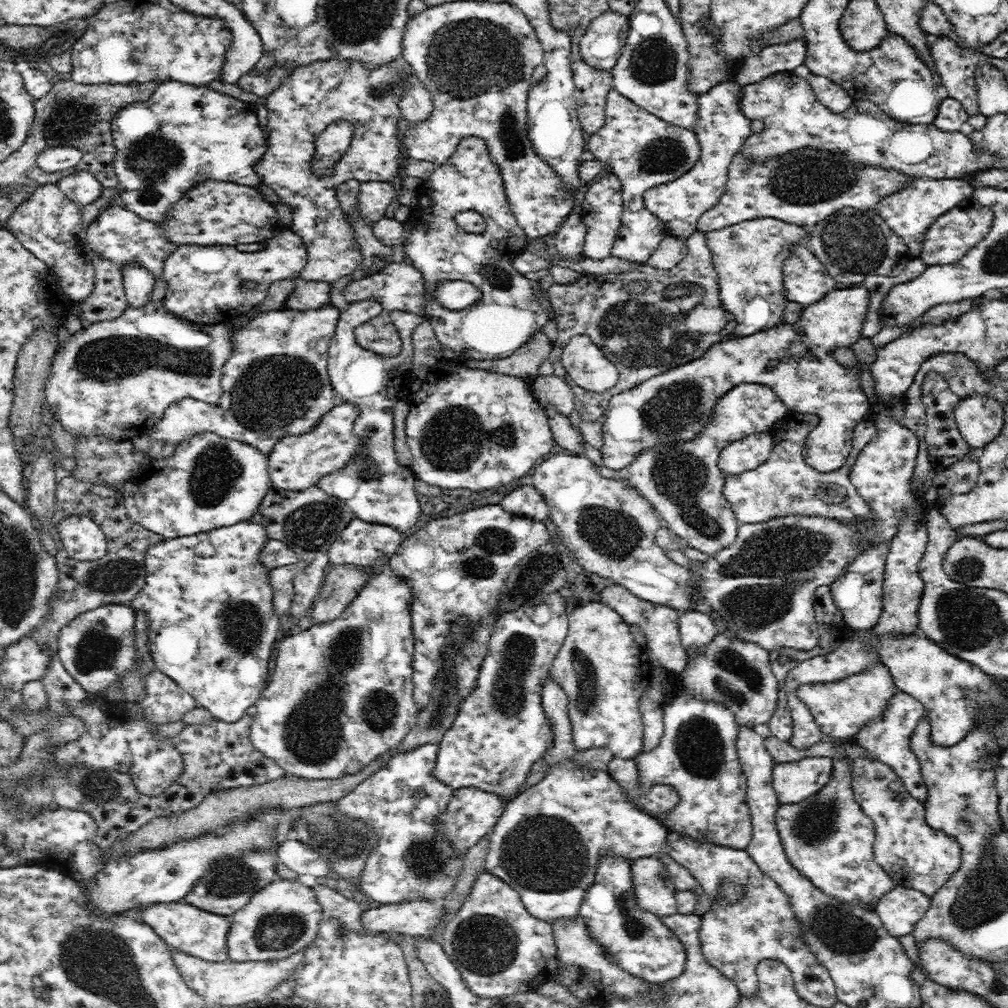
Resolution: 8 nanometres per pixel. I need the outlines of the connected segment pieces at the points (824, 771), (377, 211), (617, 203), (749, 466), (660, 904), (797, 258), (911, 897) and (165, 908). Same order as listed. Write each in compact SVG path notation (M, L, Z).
M826 756L804 757L796 762L783 762L774 765L772 784L781 805L796 804L818 792L830 782L833 775L833 761Z
M368 181L360 185L357 206L365 221L375 225L385 217L386 208L395 200L410 207L417 201L416 191L403 186L396 191L390 182Z
M611 173L589 186L581 206L580 216L587 227L583 254L588 258L592 258L592 260L604 260L604 258L611 256L613 244L621 226L623 196L620 179Z
M769 431L745 436L722 449L718 468L726 477L754 470L770 458L773 444Z
M658 855L636 859L631 871L640 908L660 917L677 912L676 888Z
M800 241L795 244L783 264L783 283L787 300L805 307L818 302L836 289L837 283L807 243Z
M896 885L878 900L875 911L892 936L906 936L926 914L930 901L931 897L923 892Z
M182 902L153 904L136 910L139 917L149 924L154 932L174 951L182 951L210 962L226 962L226 938L230 930L229 918L203 911L194 905Z

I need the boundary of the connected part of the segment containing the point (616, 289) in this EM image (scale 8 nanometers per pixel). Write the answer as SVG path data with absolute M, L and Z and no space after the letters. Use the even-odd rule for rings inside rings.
M701 231L694 232L684 240L688 252L686 256L672 269L665 271L641 263L638 269L627 273L608 273L605 275L582 274L572 284L558 284L550 282L547 286L549 300L554 311L558 311L558 337L553 342L553 349L549 354L549 361L554 366L554 375L563 378L573 390L575 396L575 410L584 423L594 420L604 421L604 413L609 400L622 391L636 387L659 373L669 372L671 369L683 366L691 360L696 360L706 354L713 345L718 344L733 332L733 322L722 306L719 297L718 275L712 260L712 253L708 248L706 236ZM632 280L645 280L648 286L635 295L624 296L622 288ZM577 334L588 334L590 338L605 352L605 355L615 364L619 371L617 383L604 392L592 392L578 386L563 368L561 352L568 341Z

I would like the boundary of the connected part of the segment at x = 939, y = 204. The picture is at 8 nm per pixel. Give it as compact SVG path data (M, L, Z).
M924 177L910 178L910 182L888 196L880 199L873 209L886 221L888 227L904 240L909 251L918 257L922 252L922 244L930 226L938 216L946 214L950 208L958 203L965 202L972 198L974 187L968 181L962 179L928 179Z

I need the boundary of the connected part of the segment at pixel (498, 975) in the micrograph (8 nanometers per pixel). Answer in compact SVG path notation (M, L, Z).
M486 869L479 872L467 895L459 911L446 922L439 940L445 953L460 971L466 986L476 996L497 999L500 996L537 990L541 984L550 981L551 973L556 972L559 966L553 926L530 915L518 892Z

